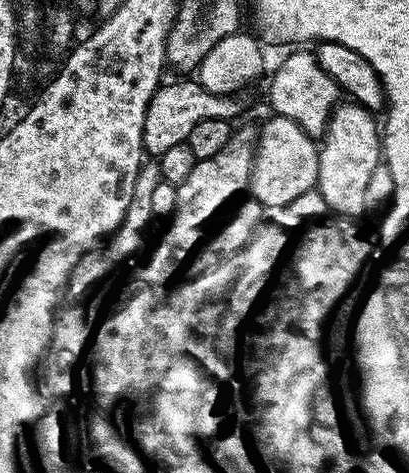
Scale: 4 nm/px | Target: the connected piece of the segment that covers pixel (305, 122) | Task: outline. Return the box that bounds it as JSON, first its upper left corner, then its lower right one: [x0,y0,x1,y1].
[269,49,343,136]

